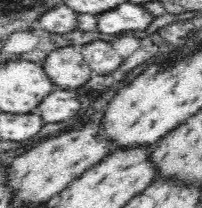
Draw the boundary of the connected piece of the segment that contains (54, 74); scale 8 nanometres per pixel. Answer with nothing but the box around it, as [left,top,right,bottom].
[41,44,93,89]

